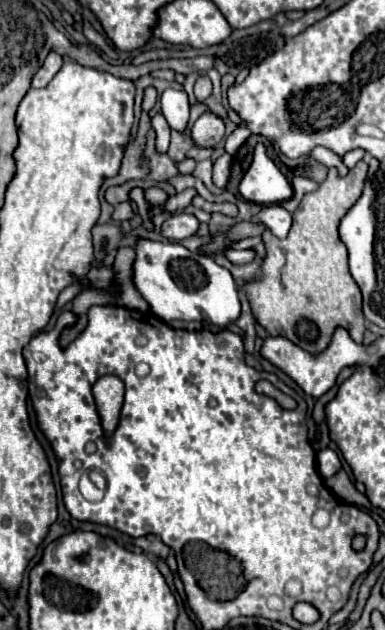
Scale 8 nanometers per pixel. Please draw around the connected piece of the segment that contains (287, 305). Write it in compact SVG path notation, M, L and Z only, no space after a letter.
M360 160L354 168L350 168L350 172L346 176L338 176L338 170L330 168L328 176L320 184L320 188L312 194L306 194L304 200L300 202L298 210L294 212L294 224L290 228L290 234L284 240L276 238L272 232L262 234L262 240L268 250L264 266L262 266L264 276L262 276L262 280L248 282L244 286L250 306L252 306L252 312L254 312L256 320L268 330L268 334L284 336L290 342L294 342L296 346L300 346L302 350L310 352L312 356L316 356L328 348L332 334L338 326L346 328L354 342L362 342L362 336L366 330L366 320L362 314L362 294L348 272L346 246L342 244L342 240L338 236L340 218L344 218L344 214L360 198L364 182L366 182L366 172L368 172L368 164L364 160Z

